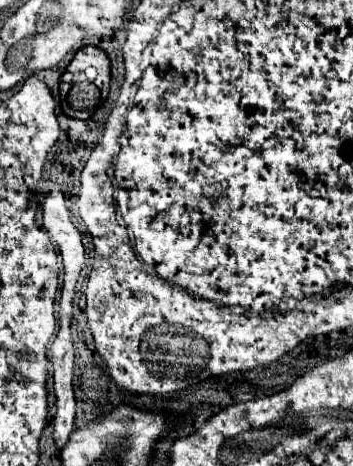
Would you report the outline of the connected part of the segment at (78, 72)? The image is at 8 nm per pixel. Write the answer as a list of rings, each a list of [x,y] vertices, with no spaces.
[[[82,47],[66,71],[72,75],[72,83],[90,81],[100,89],[100,99],[106,99],[110,87],[110,59],[98,47]]]

